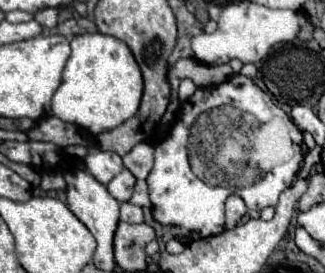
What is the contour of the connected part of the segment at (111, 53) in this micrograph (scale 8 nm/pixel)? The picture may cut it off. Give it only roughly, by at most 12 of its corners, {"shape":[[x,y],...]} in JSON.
{"shape":[[84,33],[52,113],[96,137],[136,113],[128,45]]}

